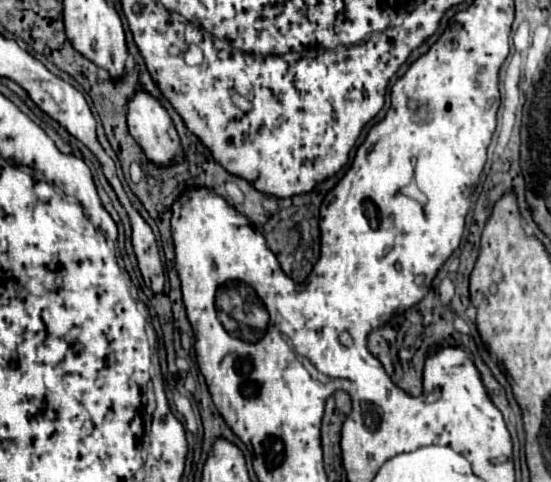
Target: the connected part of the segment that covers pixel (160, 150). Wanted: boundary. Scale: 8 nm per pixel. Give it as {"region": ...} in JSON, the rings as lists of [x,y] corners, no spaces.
{"region":[[[137,90],[129,100],[129,112],[127,112],[127,124],[131,136],[137,140],[137,144],[143,148],[145,156],[155,164],[171,164],[181,154],[181,142],[177,136],[177,130],[173,126],[171,116],[161,106],[161,102],[151,96],[145,90]]]}

